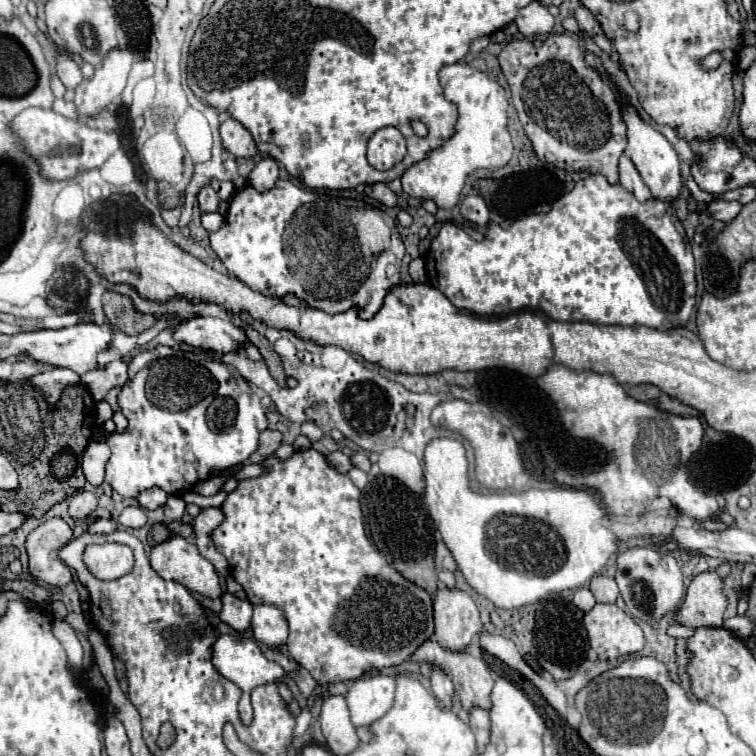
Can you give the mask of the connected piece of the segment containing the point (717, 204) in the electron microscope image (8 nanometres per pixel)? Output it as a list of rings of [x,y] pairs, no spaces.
[[[714,200],[714,202],[708,206],[706,214],[710,214],[710,216],[712,216],[712,218],[716,218],[716,220],[730,222],[730,220],[734,220],[734,218],[738,216],[740,208],[742,208],[742,204],[740,204],[740,202],[736,202],[736,200],[734,200],[734,202]]]

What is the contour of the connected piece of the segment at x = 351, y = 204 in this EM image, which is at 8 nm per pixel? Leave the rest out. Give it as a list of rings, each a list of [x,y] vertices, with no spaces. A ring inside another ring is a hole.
[[[278,180],[276,186],[264,194],[256,192],[252,186],[244,186],[232,196],[222,228],[210,234],[212,250],[228,272],[264,296],[282,298],[294,294],[310,304],[310,308],[318,308],[326,314],[340,314],[358,308],[358,316],[370,320],[382,308],[386,292],[400,282],[400,272],[388,270],[396,262],[394,254],[388,256],[386,252],[386,256],[378,258],[390,240],[390,228],[382,220],[380,210],[365,208],[370,206],[360,200],[347,199],[345,202],[342,204],[328,194],[300,188],[290,180]]]

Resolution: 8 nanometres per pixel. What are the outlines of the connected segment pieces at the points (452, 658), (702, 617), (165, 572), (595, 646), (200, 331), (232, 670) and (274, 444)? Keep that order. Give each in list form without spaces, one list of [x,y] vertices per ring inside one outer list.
[[[426,640],[410,656],[410,660],[418,662],[418,664],[428,664],[428,666],[442,668],[442,672],[446,672],[446,676],[450,676],[450,680],[454,682],[454,688],[456,688],[456,692],[458,692],[458,696],[462,700],[464,710],[470,710],[472,706],[480,706],[480,708],[486,708],[486,710],[490,708],[490,690],[494,686],[494,678],[490,674],[488,664],[484,662],[480,650],[468,648],[466,652],[450,652],[448,648],[442,648],[434,640]]]
[[[702,572],[692,578],[692,582],[686,590],[686,598],[684,598],[682,606],[676,610],[674,620],[688,628],[700,628],[700,626],[716,628],[716,626],[722,626],[724,610],[726,610],[726,596],[722,594],[722,578],[716,572]]]
[[[174,536],[174,538],[154,546],[152,554],[150,554],[150,564],[164,580],[174,580],[174,582],[186,586],[188,590],[198,592],[198,594],[202,594],[206,598],[220,598],[222,596],[220,576],[216,574],[214,566],[206,558],[202,558],[198,548],[194,544],[190,544],[190,542],[186,542],[182,536]]]
[[[596,604],[582,620],[590,648],[600,660],[634,654],[644,648],[644,632],[638,622],[616,604]]]
[[[194,316],[176,326],[174,340],[186,342],[194,348],[226,354],[240,350],[248,338],[244,330],[230,320],[214,316]]]
[[[220,634],[216,638],[216,642],[212,644],[212,664],[226,680],[234,682],[242,692],[248,692],[248,694],[256,686],[282,680],[284,674],[286,674],[276,662],[270,662],[262,656],[262,650],[254,640],[238,638],[238,636],[232,636],[232,634]]]
[[[264,430],[260,434],[260,448],[244,464],[260,464],[262,460],[270,458],[278,450],[280,444],[282,444],[282,432],[278,432],[278,430]]]

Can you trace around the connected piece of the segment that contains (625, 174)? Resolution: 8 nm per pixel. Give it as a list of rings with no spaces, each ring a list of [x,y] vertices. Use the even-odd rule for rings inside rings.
[[[626,156],[620,158],[620,184],[622,184],[626,190],[630,190],[630,192],[632,192],[638,200],[642,200],[642,202],[646,202],[646,200],[652,198],[650,190],[648,190],[646,184],[642,182],[636,166],[634,166],[632,160],[626,158]]]

